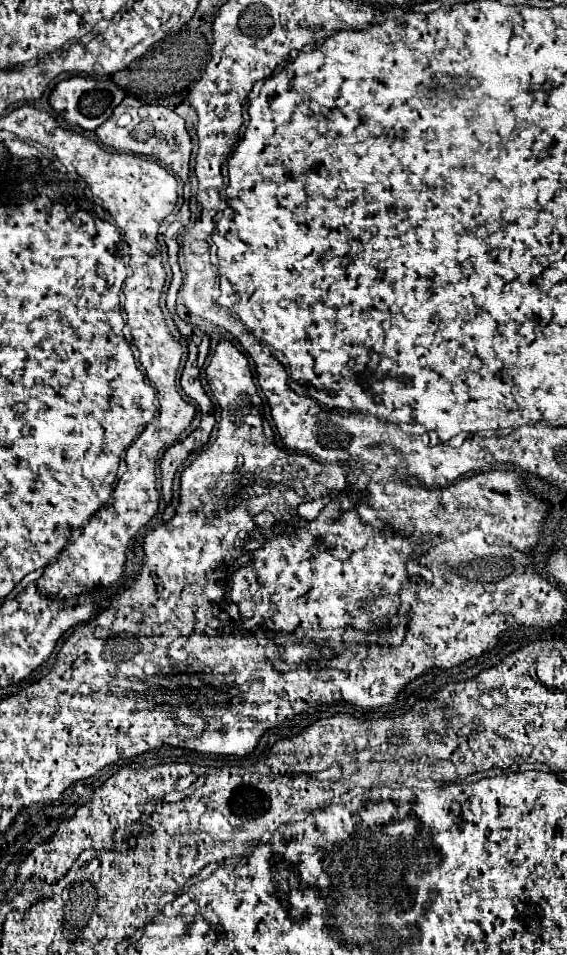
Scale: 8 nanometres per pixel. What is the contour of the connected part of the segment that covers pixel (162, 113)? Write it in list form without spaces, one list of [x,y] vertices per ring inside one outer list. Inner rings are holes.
[[[127,96],[113,112],[113,116],[97,128],[97,136],[105,146],[131,150],[133,154],[147,154],[157,158],[157,162],[169,170],[173,170],[185,184],[189,180],[189,158],[191,158],[191,136],[185,128],[185,120],[177,116],[173,110],[165,106],[139,104],[141,100],[135,96]],[[149,138],[149,140],[143,140]]]

